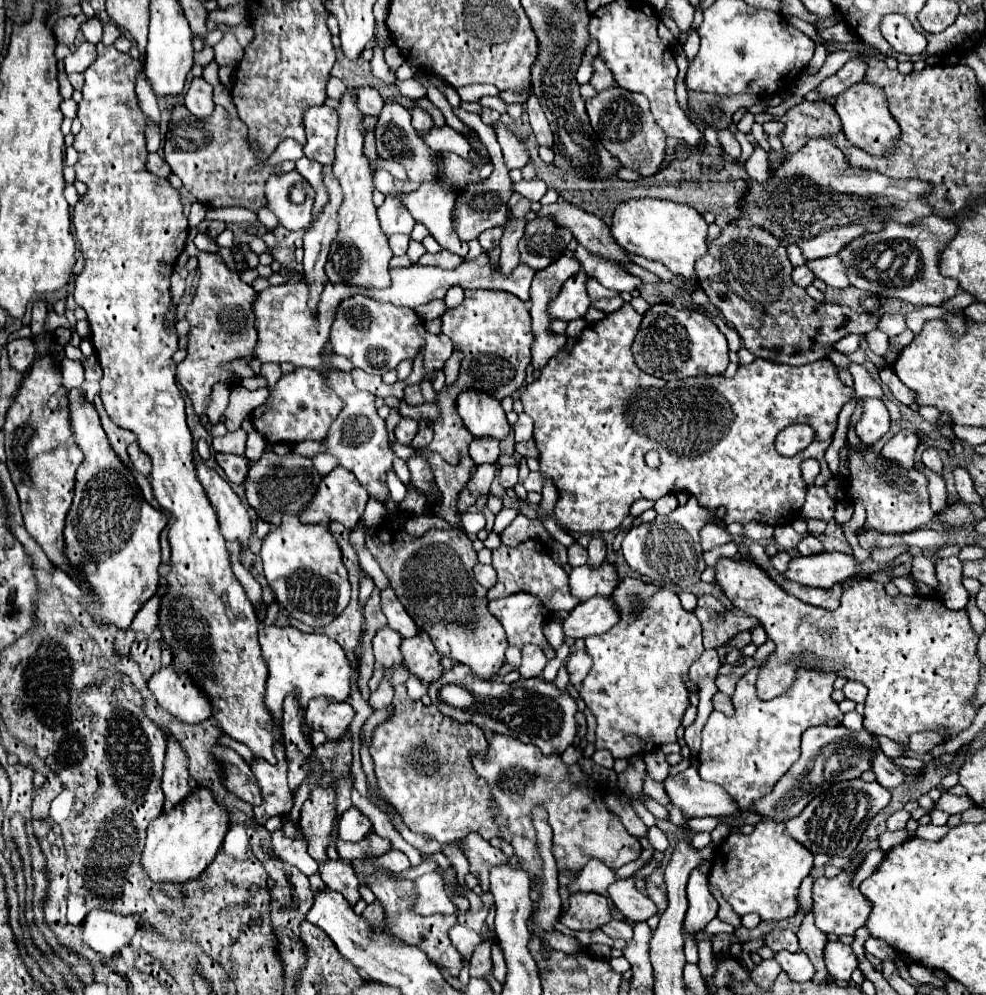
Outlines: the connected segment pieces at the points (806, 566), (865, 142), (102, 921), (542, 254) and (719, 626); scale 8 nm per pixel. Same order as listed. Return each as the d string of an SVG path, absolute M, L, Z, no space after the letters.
M817 553L809 557L793 557L785 571L785 579L807 585L829 589L835 583L845 583L861 567L855 563L853 555L845 553Z
M865 81L855 83L851 89L841 93L839 97L835 97L833 107L835 107L837 115L841 117L847 139L871 155L887 153L893 147L895 139L899 139L899 127L893 121L893 115L889 113L887 97L885 97L883 89L879 89L877 85L871 85Z
M93 909L83 923L83 943L103 957L111 957L129 945L137 927L139 915L121 915L115 911Z
M535 217L527 223L525 235L519 241L521 263L531 265L535 271L545 269L565 253L571 239L573 233L567 227L555 225L551 217Z
M711 595L699 597L695 615L703 625L703 643L709 649L721 647L725 641L735 637L739 631L745 631L757 625L757 619L753 621L751 617L743 613L725 609L725 605Z

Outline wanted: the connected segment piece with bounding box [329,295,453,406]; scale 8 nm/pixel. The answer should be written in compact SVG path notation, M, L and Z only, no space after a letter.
M359 295L339 305L337 317L331 327L329 343L337 355L347 357L353 363L353 367L359 367L371 375L381 375L381 371L395 369L401 361L405 359L413 361L421 353L423 355L423 379L404 389L404 401L410 406L425 403L421 383L431 381L435 377L435 371L443 369L445 361L451 357L451 351L453 351L451 339L443 333L441 335L427 333L423 319L417 317L413 309L367 301L367 297L359 297Z

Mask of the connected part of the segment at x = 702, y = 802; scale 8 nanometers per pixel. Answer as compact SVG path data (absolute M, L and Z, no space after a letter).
M689 765L683 773L665 779L665 789L671 803L677 805L687 817L721 817L739 811L739 805L729 793L713 783L705 783L695 765Z

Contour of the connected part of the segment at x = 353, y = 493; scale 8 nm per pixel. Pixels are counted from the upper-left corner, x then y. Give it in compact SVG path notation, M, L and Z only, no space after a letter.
M337 467L323 477L311 505L307 505L299 517L303 523L339 521L351 529L361 519L367 499L369 495L359 485L355 475L343 467Z

